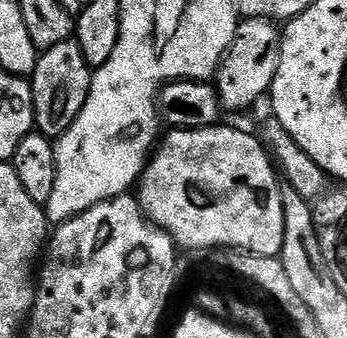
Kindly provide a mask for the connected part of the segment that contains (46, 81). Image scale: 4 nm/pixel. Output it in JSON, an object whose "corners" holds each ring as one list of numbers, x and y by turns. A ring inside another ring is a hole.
{"corners":[[71,38,41,53,32,77,34,90,34,126,43,136,63,136,80,114,88,98,92,70,80,50,77,39]]}

